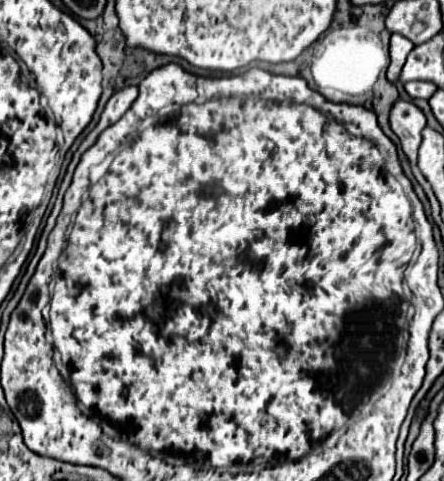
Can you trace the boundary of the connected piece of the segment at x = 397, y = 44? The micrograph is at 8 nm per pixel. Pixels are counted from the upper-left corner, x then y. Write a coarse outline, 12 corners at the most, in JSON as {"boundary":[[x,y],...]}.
{"boundary":[[401,34],[391,36],[391,64],[387,80],[397,82],[413,50],[413,42]]}

